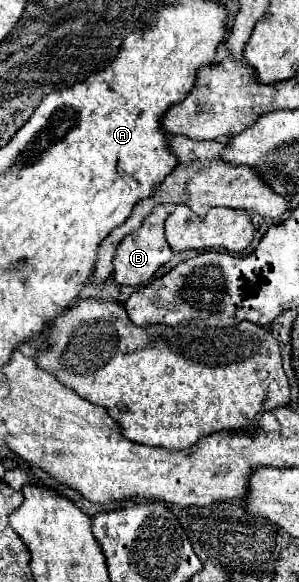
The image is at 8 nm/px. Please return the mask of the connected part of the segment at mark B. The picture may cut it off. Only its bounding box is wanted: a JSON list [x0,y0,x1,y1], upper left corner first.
[113,206,173,286]

